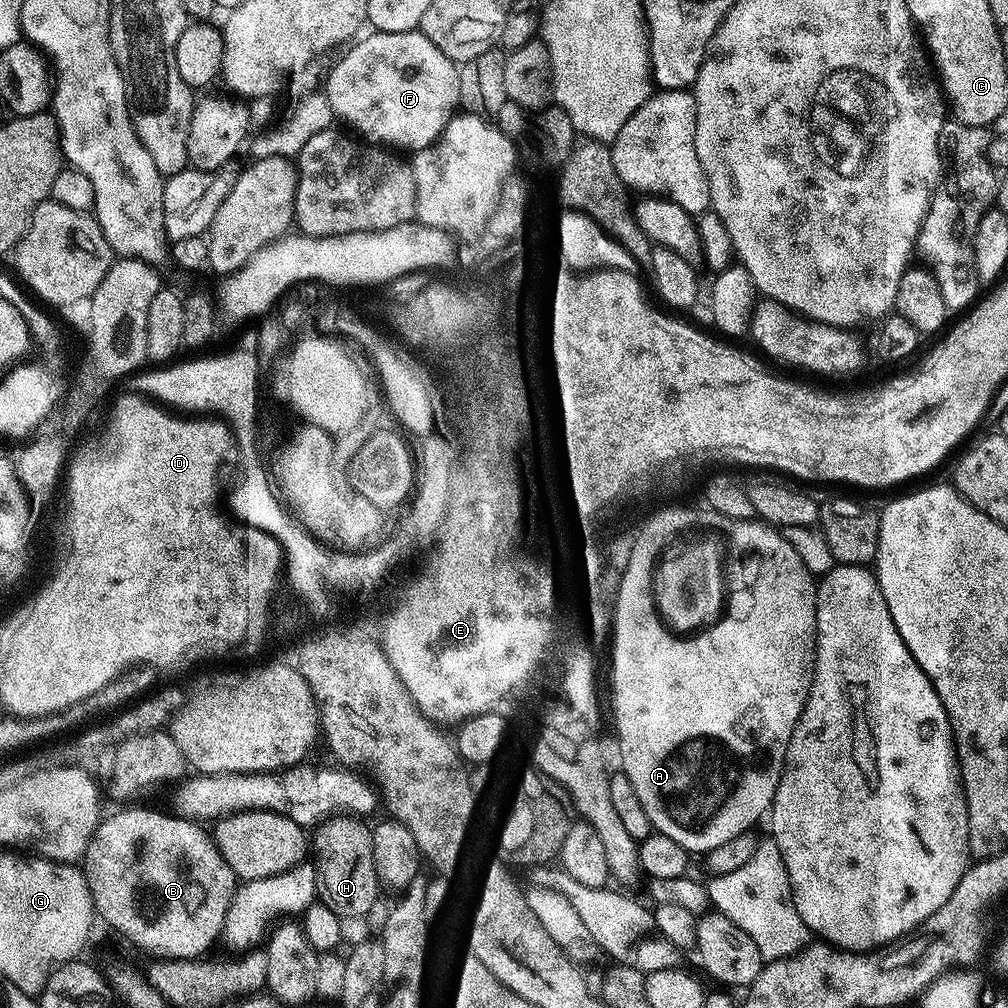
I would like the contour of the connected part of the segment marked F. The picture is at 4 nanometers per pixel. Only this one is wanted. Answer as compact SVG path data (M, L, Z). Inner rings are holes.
M372 30L369 33L365 40L357 39L347 49L349 52L329 70L328 81L322 89L323 95L328 105L332 107L333 117L340 119L341 116L353 128L351 129L353 133L361 132L356 134L363 137L367 143L383 146L388 150L399 150L401 153L421 152L440 137L442 130L461 103L460 74L457 65L450 58L446 58L446 54L442 54L419 30L415 32Z

